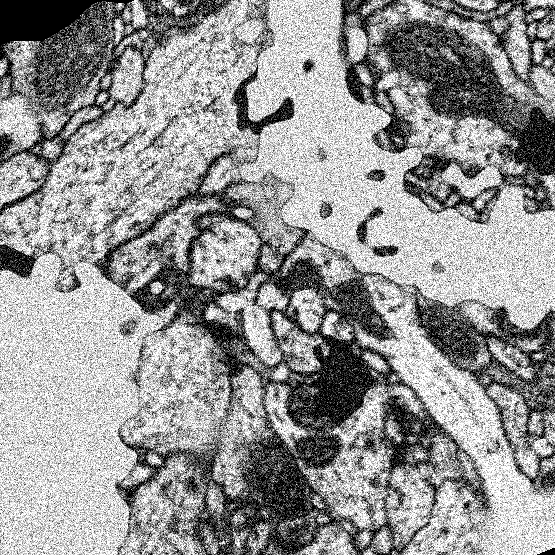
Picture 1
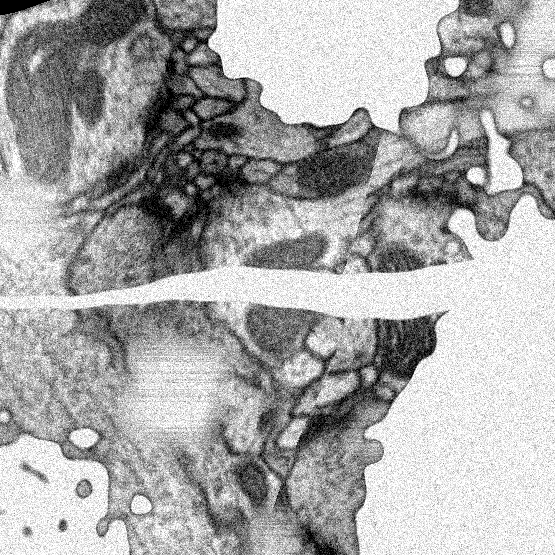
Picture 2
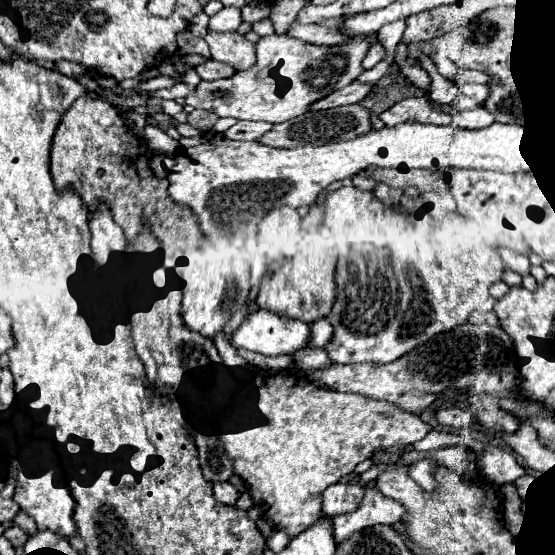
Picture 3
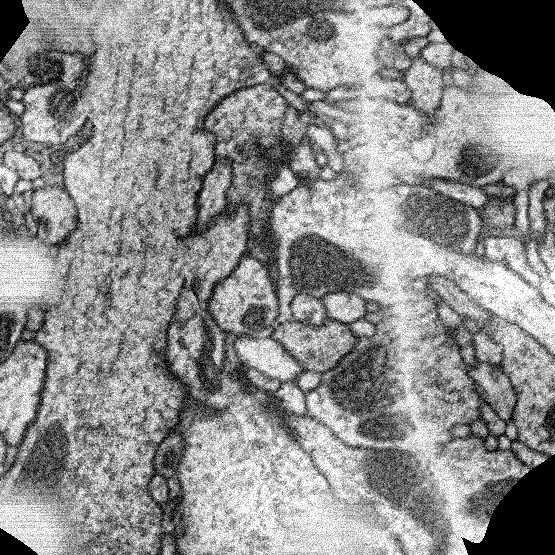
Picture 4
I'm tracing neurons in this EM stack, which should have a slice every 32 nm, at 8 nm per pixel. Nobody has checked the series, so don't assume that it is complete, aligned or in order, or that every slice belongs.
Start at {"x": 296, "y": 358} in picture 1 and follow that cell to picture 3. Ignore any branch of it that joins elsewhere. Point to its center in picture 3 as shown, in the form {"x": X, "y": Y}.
{"x": 312, "y": 285}

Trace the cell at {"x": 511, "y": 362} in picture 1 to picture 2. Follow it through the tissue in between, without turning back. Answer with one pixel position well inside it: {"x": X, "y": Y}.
{"x": 355, "y": 131}

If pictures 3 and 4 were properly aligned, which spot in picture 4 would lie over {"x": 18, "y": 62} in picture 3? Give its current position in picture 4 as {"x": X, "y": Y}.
{"x": 227, "y": 26}

